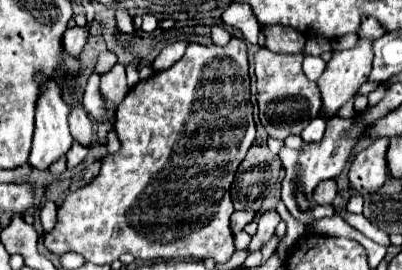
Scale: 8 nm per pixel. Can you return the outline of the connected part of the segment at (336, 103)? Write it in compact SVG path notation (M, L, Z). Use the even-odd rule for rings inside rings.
M365 19L361 23L361 41L357 47L349 49L349 51L333 51L323 75L317 79L317 85L321 89L321 99L323 99L323 107L321 107L321 113L323 117L335 117L337 111L357 95L357 91L361 89L363 83L367 83L369 79L369 73L371 73L371 63L373 63L373 51L371 51L371 41L381 37L385 33L381 33L381 27L377 25L377 21L373 19Z

